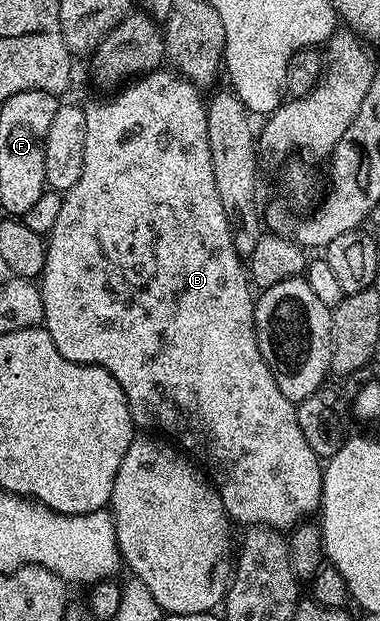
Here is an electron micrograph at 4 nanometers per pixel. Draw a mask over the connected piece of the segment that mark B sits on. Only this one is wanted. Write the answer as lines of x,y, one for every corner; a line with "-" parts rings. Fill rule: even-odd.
173,69
148,71
111,95
114,96
107,103
90,103
84,107
86,132
80,181
76,181
76,185
72,185
72,189
62,195
56,225
52,225
45,240
46,261
40,276
44,305
42,323
52,337
56,349
60,349
60,353
68,361
91,363
93,367
102,367
112,373
112,377
116,377
126,394
135,428
147,427
150,430
147,432
150,433
163,431
158,433
163,436
171,435
166,437
171,440
178,439
179,448
185,449
191,456
198,455
197,462
208,472
210,482
222,498
226,514
235,524
272,527
276,531
289,532
303,521
309,520
313,516
310,514
313,511
315,514
321,508
324,463
316,453
312,453
312,445
304,441
297,406
291,399
284,397
284,393
280,393
280,385
276,385
276,377
272,377
272,369
268,369
260,353
254,324
256,295
248,278
247,264
234,244
228,213
224,213
220,193
216,193
216,173
212,173
212,149
208,149
206,103
198,96
201,95
199,88
183,79

